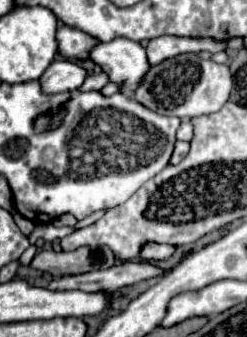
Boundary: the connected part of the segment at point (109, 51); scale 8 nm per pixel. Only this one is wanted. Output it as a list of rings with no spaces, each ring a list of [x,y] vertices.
[[[127,38],[101,42],[91,50],[91,60],[103,68],[109,82],[119,84],[119,92],[129,96],[141,86],[145,74],[151,70],[145,48]]]

